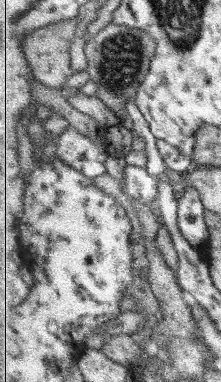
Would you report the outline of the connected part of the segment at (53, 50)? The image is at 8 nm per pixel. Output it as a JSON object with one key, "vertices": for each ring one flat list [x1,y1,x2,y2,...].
{"vertices":[[78,16,69,21,61,21,48,27,39,28,21,39,23,42,22,50,26,55,26,60,31,64,37,81,41,81,48,87,59,88,67,82,69,76,75,74,71,68,70,50,76,35,76,24,78,24]]}

